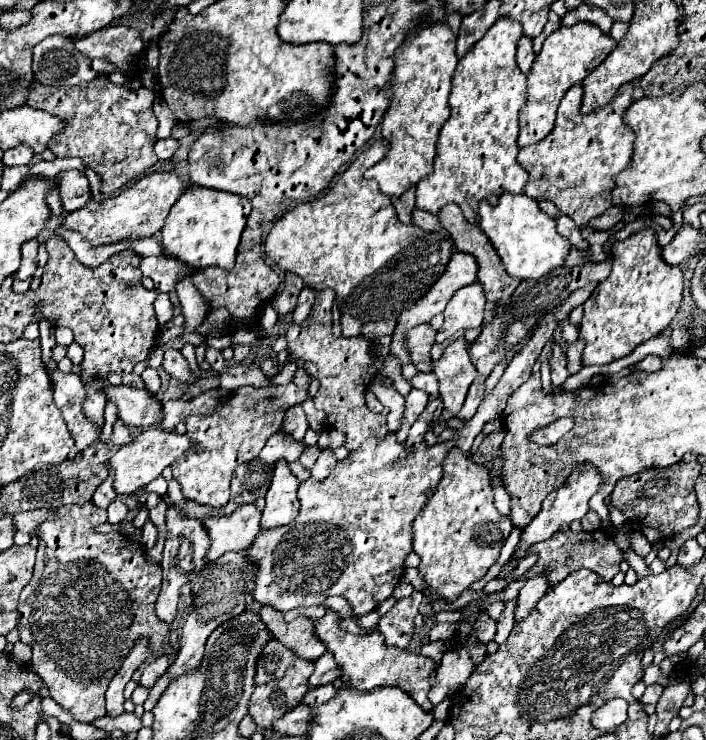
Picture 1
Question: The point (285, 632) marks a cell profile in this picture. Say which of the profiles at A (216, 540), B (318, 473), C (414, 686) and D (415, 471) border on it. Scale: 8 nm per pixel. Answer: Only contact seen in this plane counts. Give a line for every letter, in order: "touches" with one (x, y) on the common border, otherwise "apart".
A: apart
B: apart
C: touches (318, 637)
D: touches (273, 607)

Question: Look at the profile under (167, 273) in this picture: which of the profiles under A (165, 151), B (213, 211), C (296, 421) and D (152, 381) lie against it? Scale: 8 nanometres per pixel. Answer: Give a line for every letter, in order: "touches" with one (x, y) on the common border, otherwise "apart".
A: apart
B: touches (180, 260)
C: apart
D: apart

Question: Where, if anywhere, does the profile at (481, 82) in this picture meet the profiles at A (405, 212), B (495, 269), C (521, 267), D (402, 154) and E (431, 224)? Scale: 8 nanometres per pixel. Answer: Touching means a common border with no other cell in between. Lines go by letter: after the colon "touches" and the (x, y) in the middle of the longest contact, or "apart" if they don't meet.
A: touches (415, 197)
B: touches (458, 206)
C: touches (497, 200)
D: touches (441, 126)
E: touches (426, 211)

